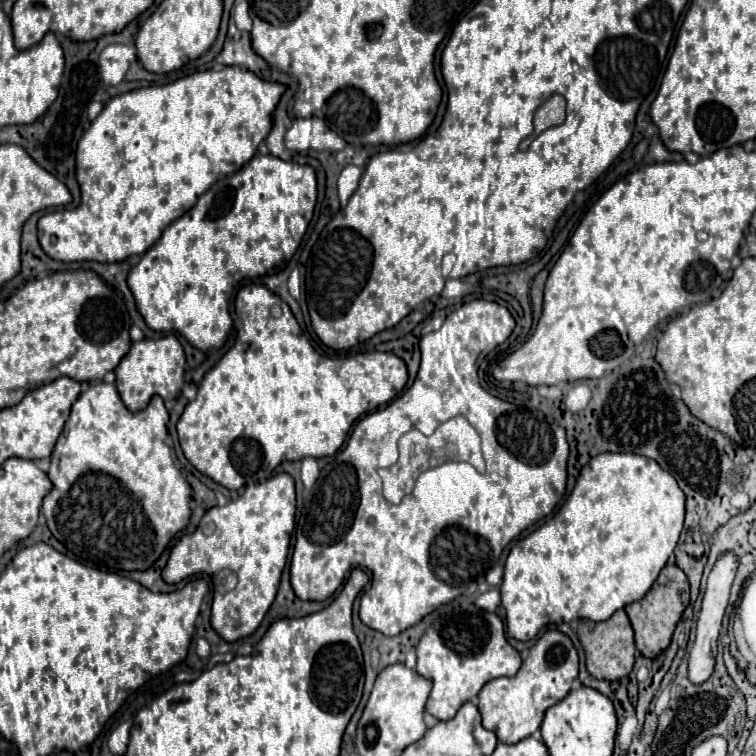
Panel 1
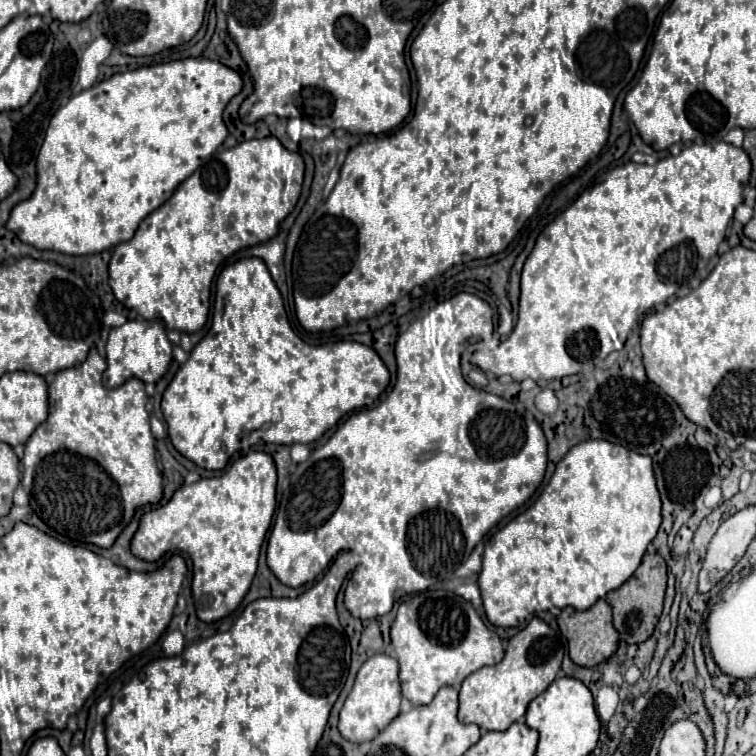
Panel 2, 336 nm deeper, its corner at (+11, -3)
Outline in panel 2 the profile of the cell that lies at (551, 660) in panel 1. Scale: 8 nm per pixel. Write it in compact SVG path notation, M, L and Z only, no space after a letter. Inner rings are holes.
M533 617L531 623L509 639L505 657L489 667L473 671L459 689L459 721L475 723L485 731L505 731L511 723L523 719L531 699L541 695L561 669L563 641L543 619Z

